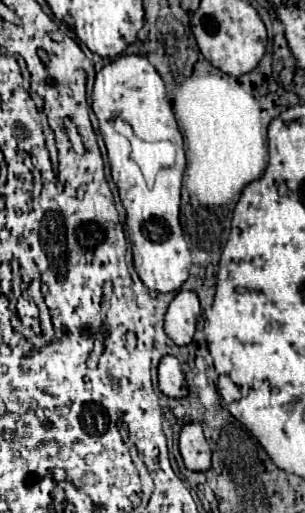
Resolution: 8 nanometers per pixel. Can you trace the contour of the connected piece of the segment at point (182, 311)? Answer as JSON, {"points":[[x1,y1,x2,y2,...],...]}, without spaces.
{"points":[[178,291,178,295,168,305,164,317,164,329,176,345,188,345,196,329,196,317,200,313,200,303,194,291]]}

